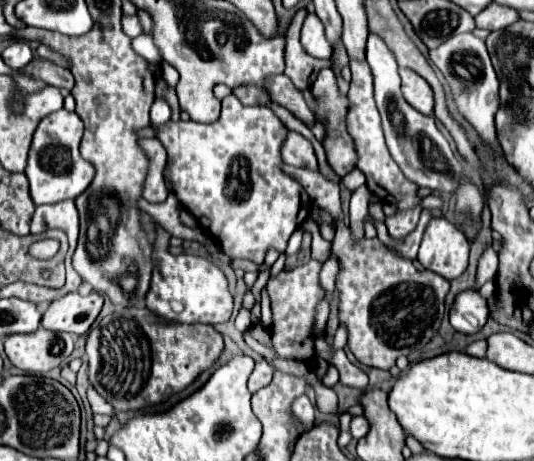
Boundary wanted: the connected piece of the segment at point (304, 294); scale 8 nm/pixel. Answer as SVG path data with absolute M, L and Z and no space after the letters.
M309 260L303 266L297 266L293 270L281 270L277 276L273 276L265 290L271 300L271 326L267 328L271 346L261 344L251 336L251 332L245 332L243 338L251 350L255 350L259 356L263 356L271 366L273 360L295 360L295 362L313 362L315 360L315 308L323 300L325 292L319 284L319 272L321 272L319 260Z

